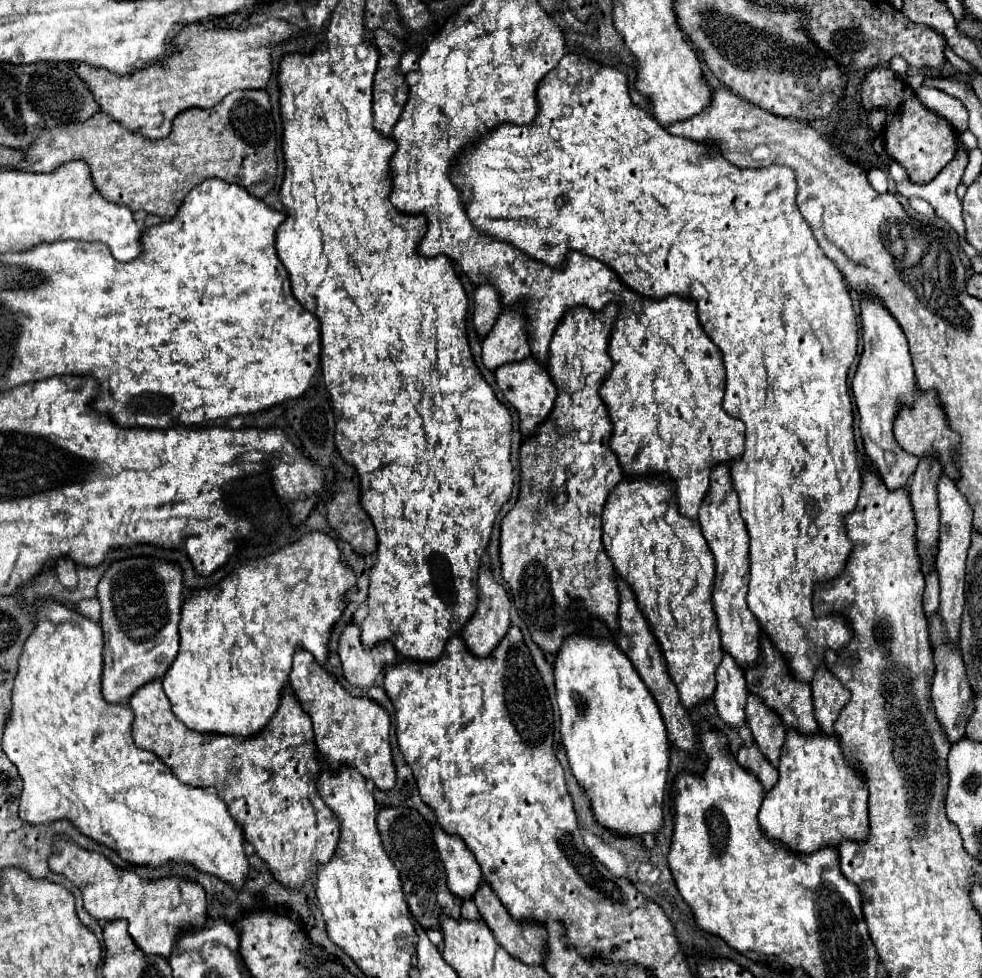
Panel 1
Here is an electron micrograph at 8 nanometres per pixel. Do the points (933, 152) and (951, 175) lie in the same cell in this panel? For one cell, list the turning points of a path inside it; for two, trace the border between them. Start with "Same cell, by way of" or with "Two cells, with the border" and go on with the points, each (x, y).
Two cells, with the border (908, 178), (915, 185), (930, 183), (943, 170), (943, 167), (951, 162), (957, 152)

